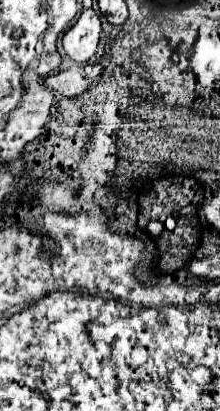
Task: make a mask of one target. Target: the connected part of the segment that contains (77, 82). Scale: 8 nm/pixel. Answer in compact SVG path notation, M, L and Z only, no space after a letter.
M99 64L73 66L69 70L47 76L45 86L51 88L51 90L57 90L63 96L79 96L89 88L93 78L97 78L101 74L101 70L103 68Z

